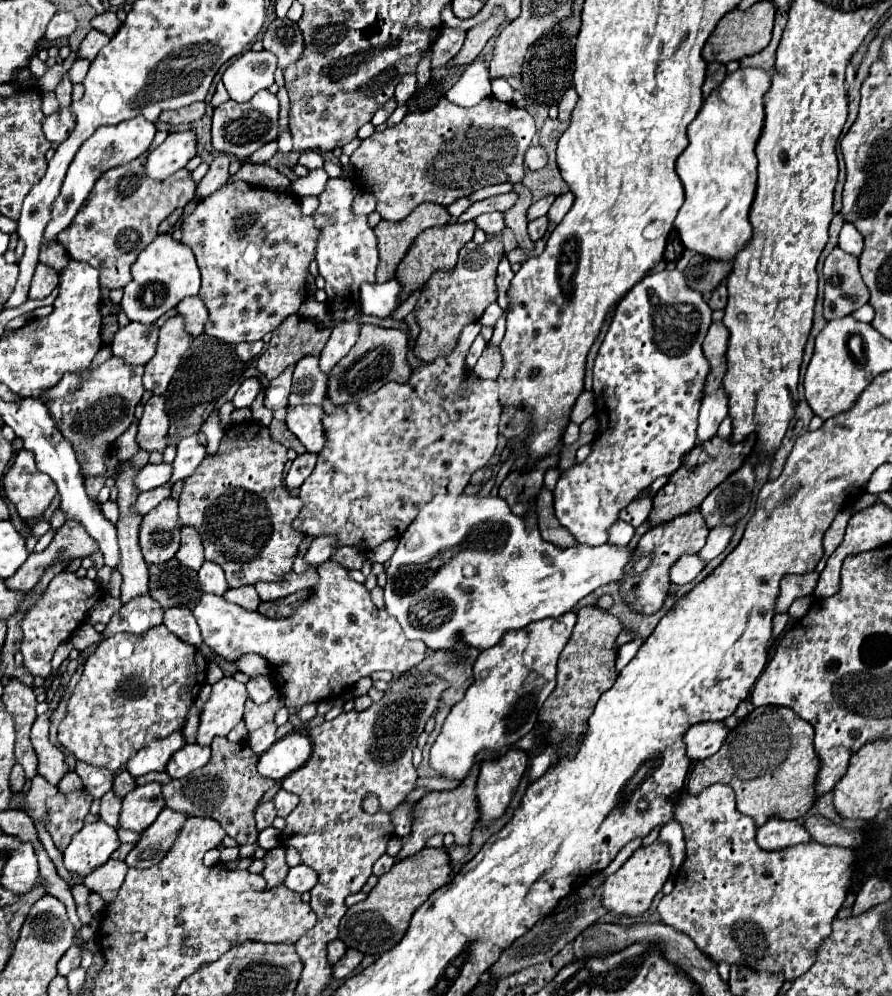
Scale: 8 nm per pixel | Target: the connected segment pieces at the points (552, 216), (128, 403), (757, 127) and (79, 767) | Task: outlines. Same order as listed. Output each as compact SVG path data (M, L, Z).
M564 193L564 195L558 195L556 197L556 201L552 203L552 207L550 207L550 211L548 211L548 219L550 219L550 223L560 223L562 221L562 217L568 213L568 209L572 207L572 193Z
M110 357L94 369L80 371L80 375L64 375L56 387L38 395L64 439L72 443L86 479L106 475L106 457L114 441L134 421L134 407L142 399L142 373L144 367L126 365L118 357Z
M738 69L738 71L730 73L730 75L726 75L726 79L722 81L722 85L716 87L710 93L710 97L704 101L704 105L702 105L700 113L696 115L696 119L688 125L688 147L676 159L676 173L678 173L678 177L680 177L682 185L684 185L686 199L684 199L684 205L680 207L680 211L678 211L676 219L674 219L674 229L678 231L678 237L682 239L682 243L684 243L686 249L696 251L700 255L708 255L708 259L728 261L740 249L744 249L748 245L748 241L752 239L752 225L748 221L748 211L750 211L750 203L754 199L754 191L756 191L756 165L758 165L758 161L756 161L756 155L754 155L754 147L756 147L756 141L758 141L758 137L762 133L762 125L764 125L764 95L768 93L768 89L770 89L770 75L766 71L762 71L762 69Z
M76 761L76 767L74 767L74 773L82 779L84 783L84 789L94 797L102 797L108 789L112 789L112 781L114 781L114 773L104 769L104 767L94 767L94 765L88 765L84 761Z

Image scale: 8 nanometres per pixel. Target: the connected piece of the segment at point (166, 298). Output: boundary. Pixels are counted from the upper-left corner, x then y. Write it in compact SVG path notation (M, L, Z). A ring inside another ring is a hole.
M160 233L134 261L132 265L132 281L124 287L124 297L122 297L122 311L130 321L140 321L140 323L154 323L160 315L176 307L184 297L196 295L200 291L200 271L196 265L196 259L192 255L190 247L184 247L184 243L172 239L170 233ZM146 287L160 287L158 299L160 305L146 307L142 303L142 293Z

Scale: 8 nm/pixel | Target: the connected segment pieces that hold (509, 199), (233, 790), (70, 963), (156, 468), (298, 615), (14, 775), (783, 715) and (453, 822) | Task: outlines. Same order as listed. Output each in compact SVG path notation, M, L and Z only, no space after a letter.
M506 193L506 195L496 195L496 197L490 197L490 199L476 201L456 221L458 223L466 223L470 219L476 219L482 213L488 213L488 211L506 211L506 209L510 209L514 205L516 197L518 195L514 195L514 193Z
M216 737L210 747L212 757L206 767L188 777L172 779L162 787L166 807L188 813L192 817L212 817L220 821L224 831L236 839L238 845L256 843L258 831L254 823L254 807L262 795L276 785L276 781L258 775L258 755L248 747L248 743L230 743L226 737Z
M74 943L74 945L64 953L64 957L58 961L58 975L68 977L68 973L70 973L72 969L76 969L78 965L80 965L80 949L78 949L78 945Z
M146 463L142 469L138 469L138 473L134 477L134 487L138 491L156 489L156 487L168 483L170 475L172 475L172 465L166 465L166 463L160 463L160 465Z
M326 561L318 567L320 583L312 587L312 595L286 619L268 619L256 611L246 611L234 603L228 603L224 597L218 595L202 595L192 609L192 615L198 621L202 631L204 643L218 655L228 661L236 661L244 653L256 653L268 659L270 665L280 667L276 669L274 677L278 681L280 693L286 697L286 707L296 713L306 703L316 703L330 695L349 693L354 683L374 671L390 671L390 673L404 673L416 667L424 659L424 643L404 639L404 633L396 619L392 619L384 609L378 609L370 593L362 583L356 583L348 577L348 569L338 563Z
M14 765L12 767L9 783L12 791L22 791L22 787L24 787L24 771L22 771L20 765Z
M756 707L738 727L728 731L720 751L690 771L686 789L690 795L702 793L706 787L722 783L734 789L736 807L754 819L756 827L768 819L802 819L814 805L814 779L818 757L812 747L814 729L788 707Z
M486 755L478 757L478 765L472 769L472 773L468 775L468 779L464 779L462 787L456 787L452 791L440 791L440 793L426 793L420 801L416 801L414 807L414 821L412 821L412 833L402 837L402 851L398 853L398 859L406 859L414 853L418 853L424 843L428 841L428 837L436 835L436 833L452 833L456 837L456 845L468 845L470 843L470 835L472 829L476 827L478 821L478 807L476 807L476 795L474 795L474 785L476 785L476 777L480 771L480 763Z

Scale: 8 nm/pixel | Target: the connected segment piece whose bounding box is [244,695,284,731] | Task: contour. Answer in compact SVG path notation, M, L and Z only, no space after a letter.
M276 695L272 697L268 703L264 705L256 705L252 703L250 699L246 701L246 711L244 711L244 723L246 723L246 729L248 731L256 731L260 727L264 727L266 723L272 723L274 721L274 713L284 707L284 697Z

